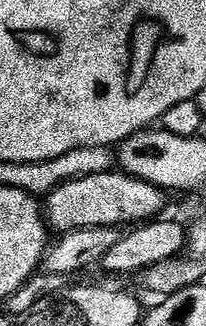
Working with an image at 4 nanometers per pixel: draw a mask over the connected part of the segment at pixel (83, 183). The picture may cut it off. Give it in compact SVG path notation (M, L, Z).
M119 169L106 173L94 173L94 177L82 177L78 181L66 181L58 185L46 197L42 210L51 230L56 233L81 231L91 227L127 228L155 220L164 207L165 192Z

